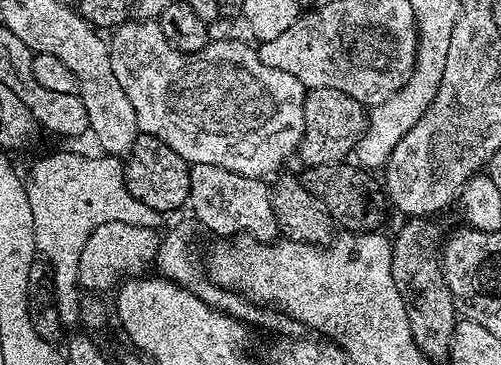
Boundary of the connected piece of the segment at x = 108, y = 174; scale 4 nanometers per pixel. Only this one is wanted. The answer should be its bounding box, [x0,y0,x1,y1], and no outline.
[25,152,161,328]

